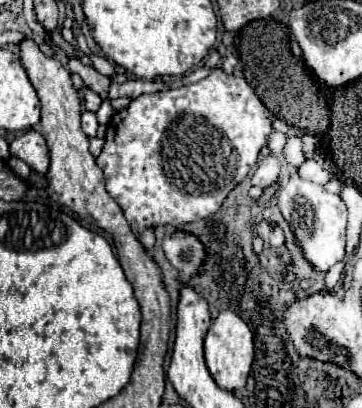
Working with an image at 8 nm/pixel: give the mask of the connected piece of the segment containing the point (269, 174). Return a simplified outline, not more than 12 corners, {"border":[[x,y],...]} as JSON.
{"border":[[266,154],[258,162],[252,184],[268,188],[278,180],[280,160]]}

